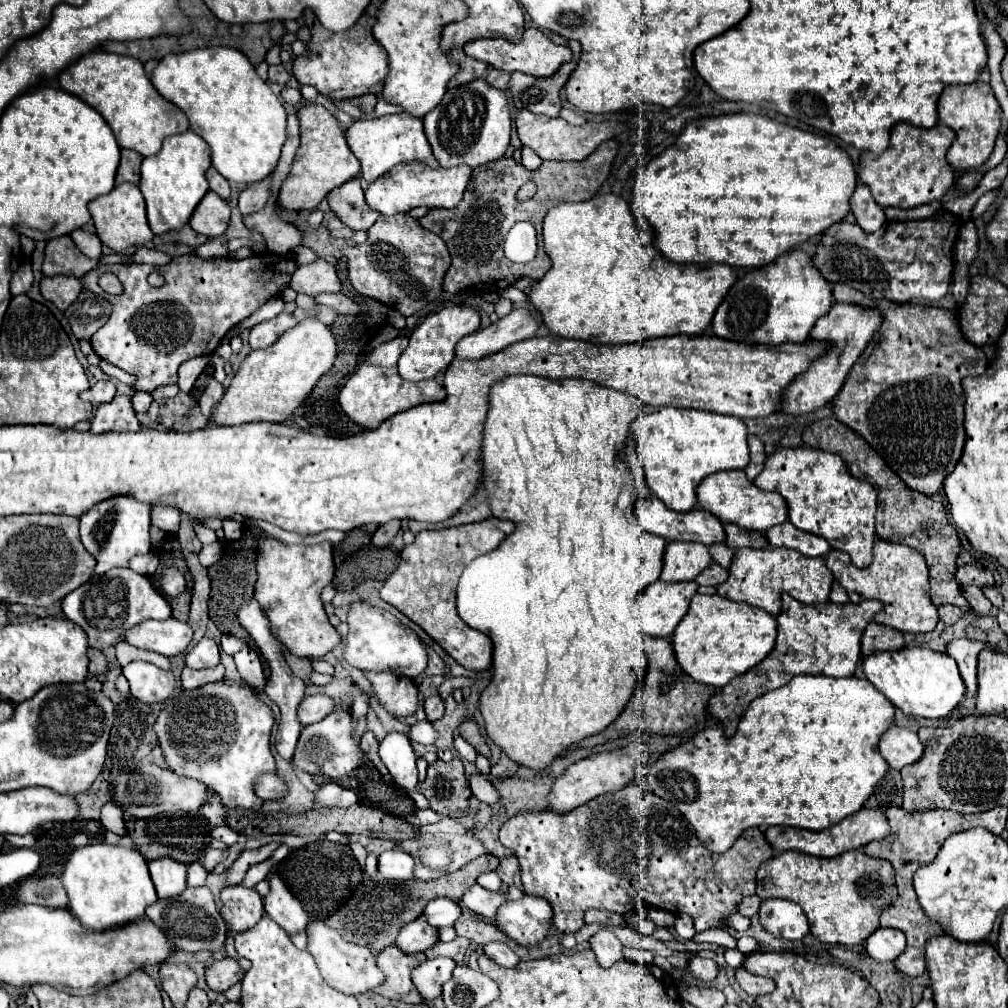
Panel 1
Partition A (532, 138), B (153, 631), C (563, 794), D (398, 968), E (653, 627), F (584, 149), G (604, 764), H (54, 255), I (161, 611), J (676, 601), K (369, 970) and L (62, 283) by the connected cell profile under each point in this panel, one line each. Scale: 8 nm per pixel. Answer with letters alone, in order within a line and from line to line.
A F
B
C G
D
E J
H
I
K
L

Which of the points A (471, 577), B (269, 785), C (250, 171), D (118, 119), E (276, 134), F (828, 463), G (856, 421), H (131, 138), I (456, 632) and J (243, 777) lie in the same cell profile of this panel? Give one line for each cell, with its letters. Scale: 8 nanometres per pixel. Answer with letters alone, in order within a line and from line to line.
A
B
C E
D H
F
G
I
J

